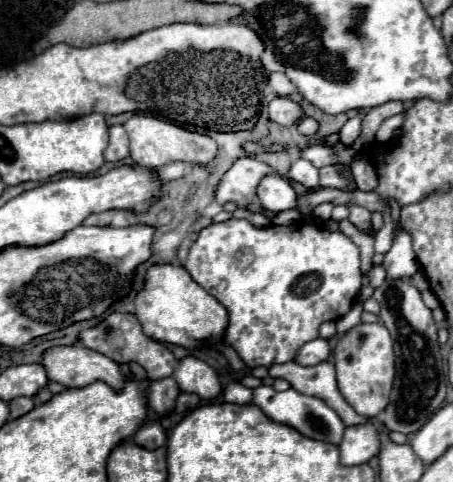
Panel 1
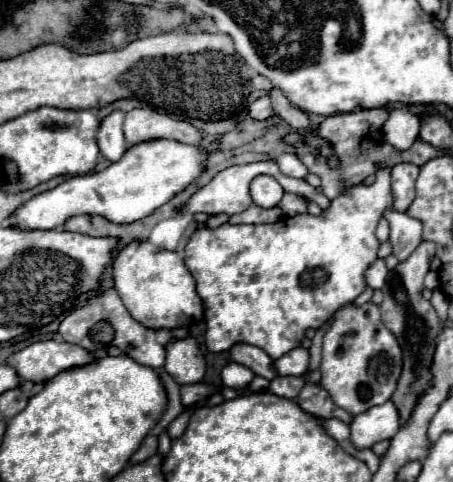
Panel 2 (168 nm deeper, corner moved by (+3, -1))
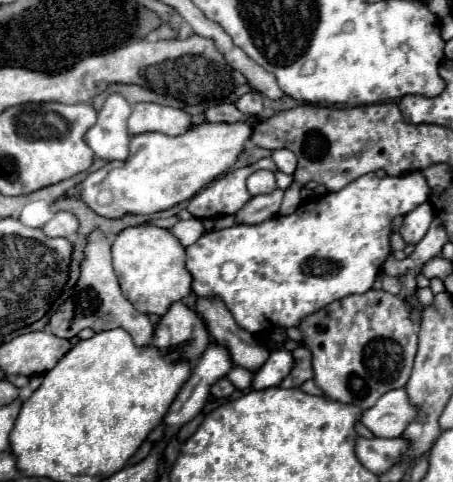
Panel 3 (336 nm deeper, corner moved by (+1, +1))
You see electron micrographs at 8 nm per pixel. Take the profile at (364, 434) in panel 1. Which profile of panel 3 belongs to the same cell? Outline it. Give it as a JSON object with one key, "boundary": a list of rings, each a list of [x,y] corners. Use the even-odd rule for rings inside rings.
{"boundary":[[[403,388],[383,394],[377,404],[363,412],[361,424],[379,438],[399,438],[403,428],[415,418],[415,408]]]}

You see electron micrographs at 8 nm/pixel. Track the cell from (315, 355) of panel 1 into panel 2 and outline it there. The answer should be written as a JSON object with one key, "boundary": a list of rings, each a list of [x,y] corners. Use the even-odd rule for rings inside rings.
{"boundary":[[[293,348],[289,354],[275,360],[275,370],[279,376],[299,376],[309,366],[309,352],[305,348]]]}

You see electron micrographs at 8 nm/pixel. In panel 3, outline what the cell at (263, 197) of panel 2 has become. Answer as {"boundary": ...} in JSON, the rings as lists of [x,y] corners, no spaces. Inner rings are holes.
{"boundary":[[[259,170],[253,172],[247,178],[247,190],[251,192],[251,196],[261,196],[261,194],[271,194],[273,190],[277,190],[277,182],[275,182],[275,174],[269,170]]]}

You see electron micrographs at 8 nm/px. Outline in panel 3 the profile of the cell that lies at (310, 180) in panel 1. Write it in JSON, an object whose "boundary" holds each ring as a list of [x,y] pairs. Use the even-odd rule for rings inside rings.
{"boundary":[[[285,148],[283,150],[273,150],[271,158],[275,160],[275,164],[277,164],[277,168],[281,172],[295,174],[295,170],[297,170],[297,156],[291,150],[285,150]]]}

